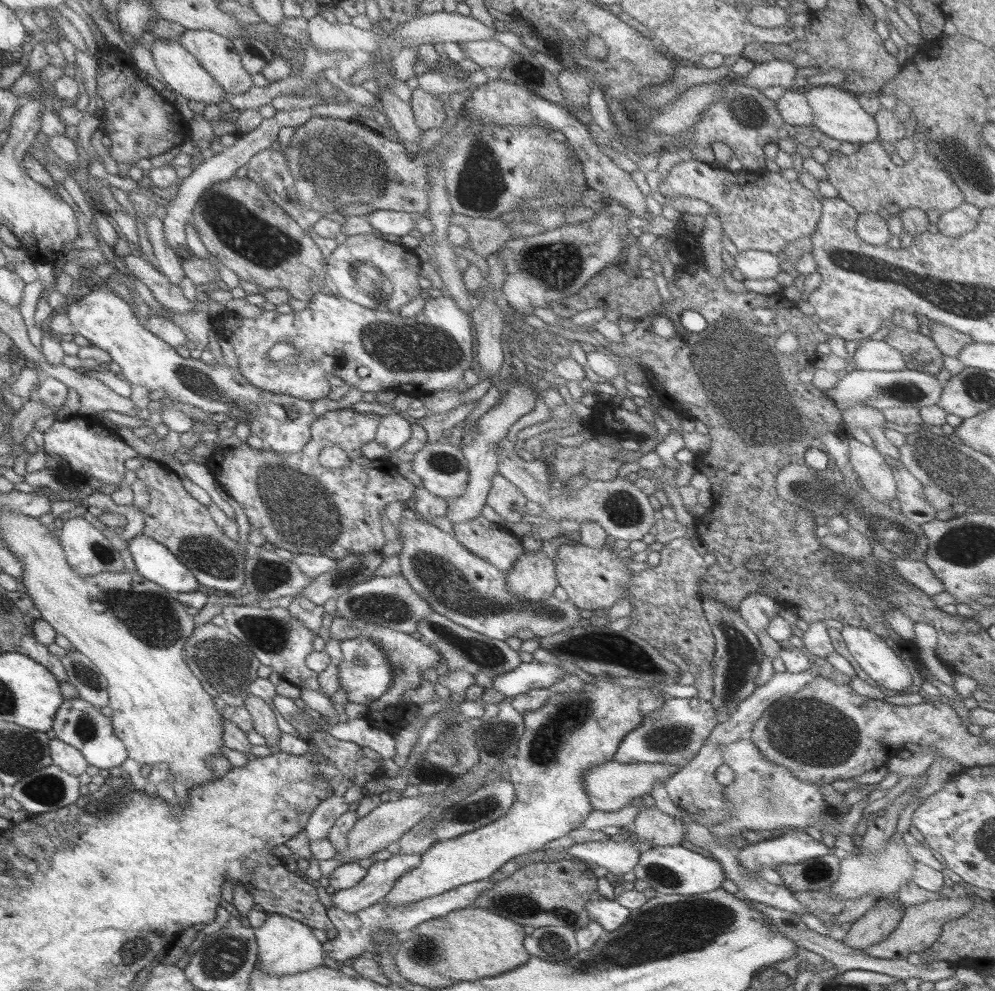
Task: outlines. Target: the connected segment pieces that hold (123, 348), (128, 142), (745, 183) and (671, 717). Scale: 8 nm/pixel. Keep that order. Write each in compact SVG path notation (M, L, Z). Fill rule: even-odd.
M99 279L96 285L97 288L87 296L70 301L62 312L70 319L72 337L84 336L90 345L106 350L123 380L144 386L150 392L162 390L172 401L196 406L208 415L226 414L236 423L246 422L251 435L262 439L265 448L272 452L300 452L310 442L310 426L319 415L314 411L313 401L260 390L226 363L214 362L211 366L200 359L180 356L175 348L150 332L134 315L132 306L103 280Z
M93 33L97 40L100 50L100 60L97 61L97 95L104 100L104 110L106 112L100 118L100 128L106 134L112 146L108 152L110 157L117 163L127 163L132 166L142 159L151 159L170 151L171 148L180 147L190 136L189 121L185 120L175 104L166 100L160 93L154 89L144 79L140 79L135 73L135 63L120 49L109 43L103 34Z
M696 159L672 165L668 176L659 184L663 196L702 200L714 210L712 216L720 220L722 232L734 243L738 252L761 250L782 256L787 244L803 237L812 237L820 215L821 197L813 194L799 181L788 182L779 173L768 170L739 174L726 172ZM750 173L756 178L750 182Z
M668 697L660 709L644 717L639 727L624 737L613 761L621 764L664 764L681 769L693 760L717 724L716 712L709 701L699 697Z

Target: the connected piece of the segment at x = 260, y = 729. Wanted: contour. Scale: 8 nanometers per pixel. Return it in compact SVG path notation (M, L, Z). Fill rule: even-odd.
M247 694L243 696L244 708L248 710L250 718L254 725L254 729L260 736L264 736L267 742L267 746L278 746L281 731L275 720L274 712L272 708L256 696Z

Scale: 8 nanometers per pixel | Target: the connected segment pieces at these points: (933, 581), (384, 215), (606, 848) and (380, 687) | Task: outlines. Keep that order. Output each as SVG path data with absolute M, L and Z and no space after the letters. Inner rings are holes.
M896 559L889 561L889 565L898 576L928 596L932 597L943 591L942 583L923 560Z
M380 210L366 215L364 219L380 234L403 237L414 230L414 214Z
M611 837L604 842L574 843L560 852L571 854L575 860L598 864L617 876L618 885L624 884L622 876L630 872L638 861L637 847L633 843Z
M366 637L341 642L343 661L338 663L340 688L346 690L348 702L366 705L380 699L392 685L392 669L384 652L373 640Z

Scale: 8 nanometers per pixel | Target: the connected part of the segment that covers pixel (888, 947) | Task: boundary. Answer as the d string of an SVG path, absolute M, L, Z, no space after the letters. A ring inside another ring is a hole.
M960 895L955 898L942 897L906 907L898 927L880 944L870 946L862 952L881 959L907 959L914 952L925 952L938 940L944 924L970 912L972 908L974 908L974 901L970 895Z

